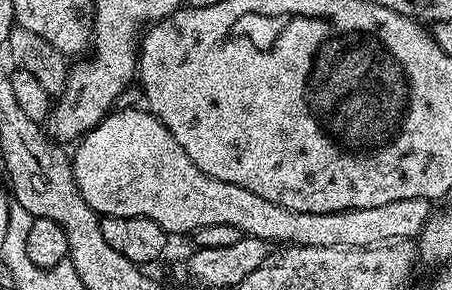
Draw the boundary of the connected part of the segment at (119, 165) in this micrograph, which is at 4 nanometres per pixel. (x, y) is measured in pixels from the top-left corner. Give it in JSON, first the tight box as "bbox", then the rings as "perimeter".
{"bbox":[72,106,431,248],"perimeter":[[[125,106],[109,113],[99,121],[91,131],[76,145],[77,153],[72,153],[73,173],[77,179],[79,190],[87,202],[101,216],[142,216],[151,218],[151,222],[159,222],[159,226],[167,233],[186,232],[192,234],[203,226],[219,226],[230,224],[242,234],[263,238],[270,242],[279,240],[280,245],[319,246],[320,248],[362,248],[382,244],[388,240],[408,240],[416,237],[431,215],[430,201],[423,198],[403,198],[399,202],[387,202],[387,206],[371,206],[370,208],[348,208],[342,212],[331,214],[307,214],[292,212],[275,202],[267,202],[259,198],[259,194],[251,194],[251,190],[243,190],[243,186],[235,186],[227,182],[219,182],[219,178],[211,178],[187,158],[183,146],[175,142],[175,138],[163,126],[152,112],[137,106]]]}

